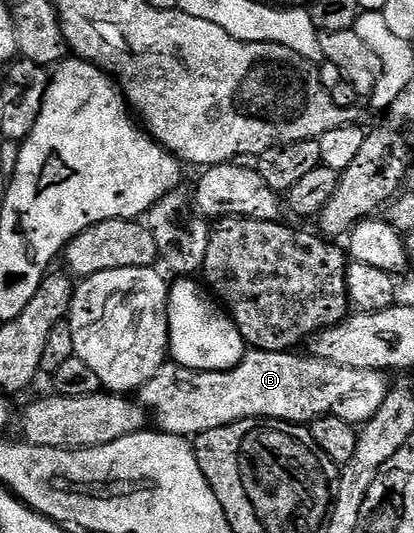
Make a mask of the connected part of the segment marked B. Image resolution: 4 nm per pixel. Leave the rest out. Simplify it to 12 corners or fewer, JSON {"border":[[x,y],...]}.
{"border":[[246,351],[231,370],[166,362],[140,388],[160,431],[240,420],[360,426],[384,372]]}

